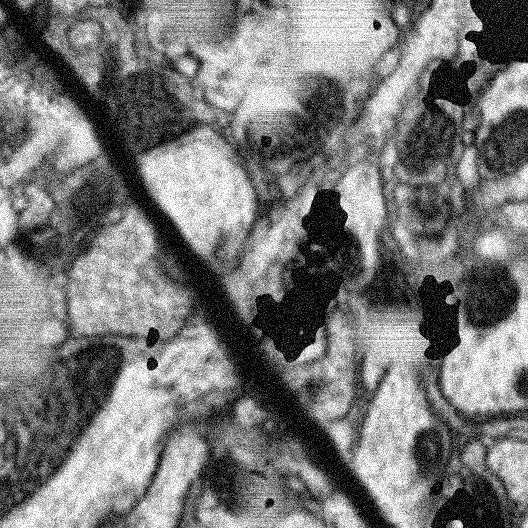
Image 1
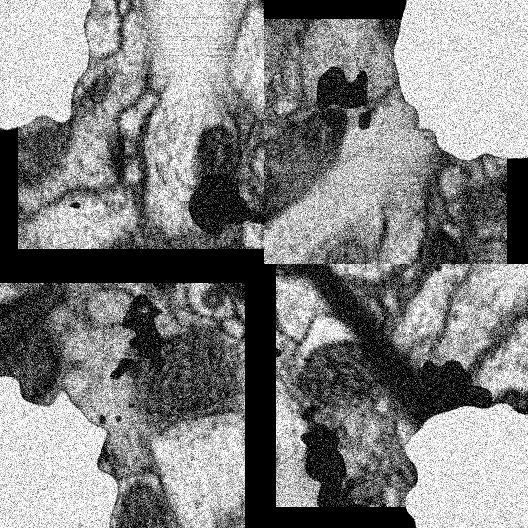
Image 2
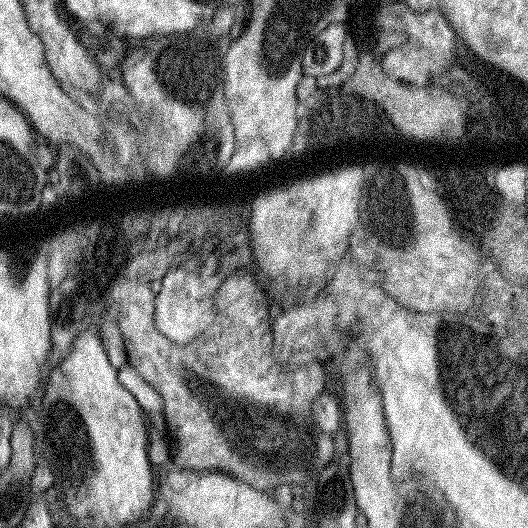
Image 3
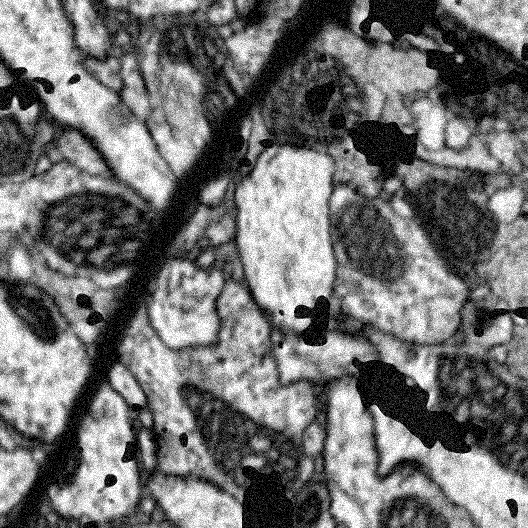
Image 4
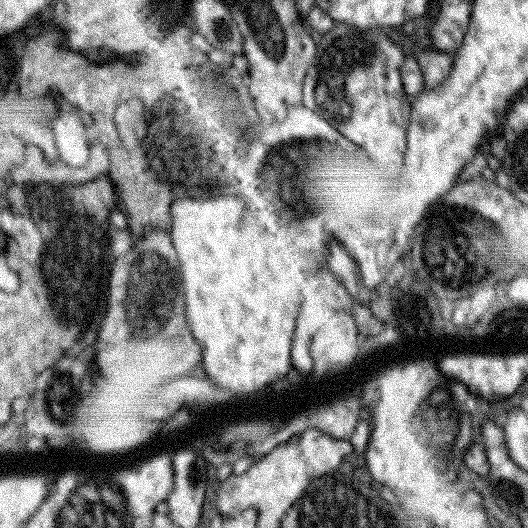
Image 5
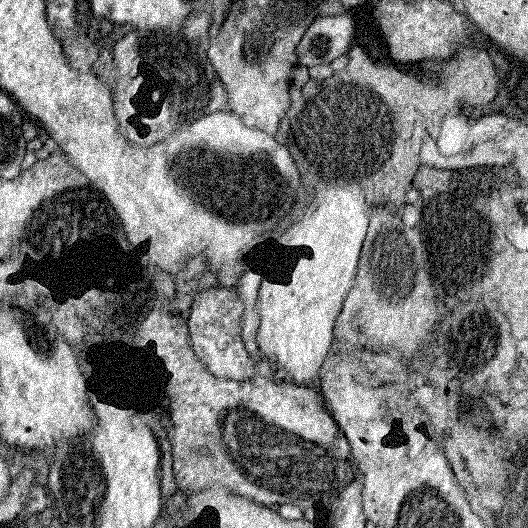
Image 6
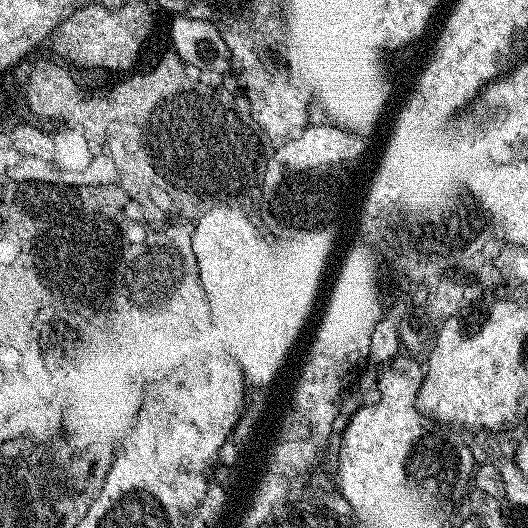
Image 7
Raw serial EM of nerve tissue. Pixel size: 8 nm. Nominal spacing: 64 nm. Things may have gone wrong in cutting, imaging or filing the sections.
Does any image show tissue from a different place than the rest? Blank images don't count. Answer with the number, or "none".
none

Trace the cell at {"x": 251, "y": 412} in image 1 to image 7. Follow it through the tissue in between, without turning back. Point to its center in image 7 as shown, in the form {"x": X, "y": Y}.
{"x": 229, "y": 452}

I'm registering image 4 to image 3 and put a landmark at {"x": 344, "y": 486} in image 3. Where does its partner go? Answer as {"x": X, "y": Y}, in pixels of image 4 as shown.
{"x": 321, "y": 501}

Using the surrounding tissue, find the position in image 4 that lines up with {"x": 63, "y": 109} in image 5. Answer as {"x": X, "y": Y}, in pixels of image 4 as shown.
{"x": 440, "y": 105}

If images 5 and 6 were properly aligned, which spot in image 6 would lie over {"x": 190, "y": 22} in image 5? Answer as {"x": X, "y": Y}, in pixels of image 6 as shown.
{"x": 351, "y": 42}

